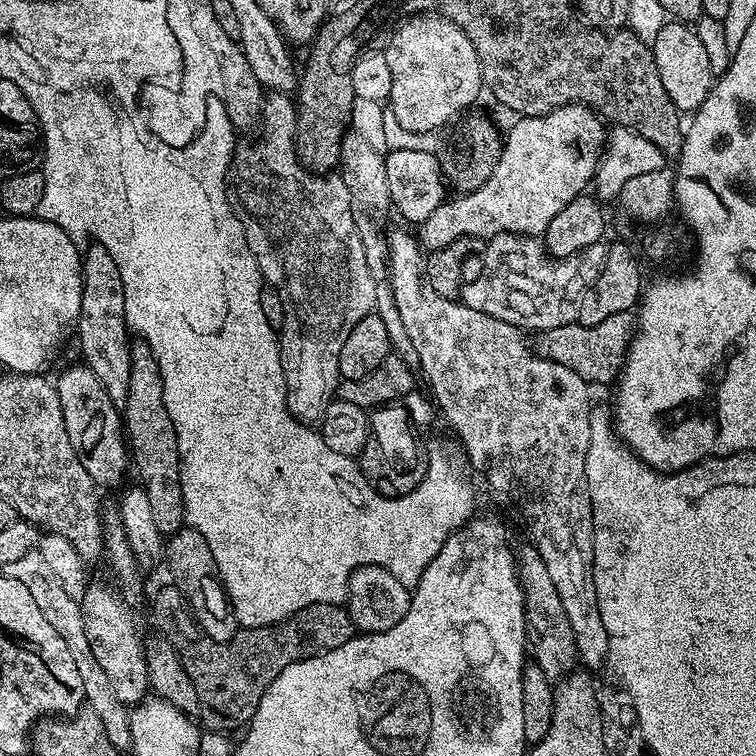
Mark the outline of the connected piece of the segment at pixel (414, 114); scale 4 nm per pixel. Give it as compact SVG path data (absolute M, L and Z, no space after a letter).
M417 14L407 17L396 30L383 51L386 62L390 62L390 94L387 103L394 118L398 118L398 126L406 126L406 130L411 132L427 134L442 127L451 116L459 117L465 110L471 109L475 105L472 103L482 93L480 59L462 29L444 16Z

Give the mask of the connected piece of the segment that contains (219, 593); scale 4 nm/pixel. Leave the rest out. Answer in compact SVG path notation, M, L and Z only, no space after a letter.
M187 526L167 537L164 545L164 556L168 560L168 572L173 576L174 586L179 590L192 617L196 620L196 626L211 640L217 640L223 644L229 638L235 636L238 631L236 616L232 613L232 604L228 601L228 595L224 592L224 583L220 580L220 571L214 562L214 554L210 554L210 546L206 546L206 538L198 534L198 530Z

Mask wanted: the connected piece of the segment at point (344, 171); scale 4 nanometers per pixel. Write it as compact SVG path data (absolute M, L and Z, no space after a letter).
M351 130L344 133L340 141L340 162L338 175L346 182L346 190L350 194L350 206L354 226L358 226L358 238L362 238L362 246L366 250L366 266L370 266L370 274L376 283L375 315L382 318L386 326L386 334L390 334L392 352L400 356L412 369L419 369L418 350L414 350L414 342L410 342L410 334L406 334L406 326L398 315L398 306L394 302L392 284L388 281L388 215L393 215L390 188L386 186L385 153L374 150L366 138Z

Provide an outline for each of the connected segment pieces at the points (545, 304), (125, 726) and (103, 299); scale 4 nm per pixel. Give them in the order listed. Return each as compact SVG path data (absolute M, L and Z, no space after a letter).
M500 232L498 235L491 237L484 245L484 255L482 257L482 263L484 265L480 268L480 273L476 277L469 279L467 283L461 287L459 294L459 301L461 305L467 311L470 312L481 312L486 314L490 318L498 318L502 322L510 322L515 328L521 330L529 330L528 328L533 328L533 333L539 334L550 330L554 326L566 326L567 324L577 323L576 319L576 306L580 302L580 296L587 290L591 284L594 282L594 278L598 278L598 274L602 274L602 266L606 266L606 254L608 253L608 244L601 242L595 244L594 246L586 246L586 250L582 250L576 256L568 256L565 260L555 260L547 250L544 249L543 243L537 237L534 236L519 236L513 232Z
M36 550L16 562L10 562L2 571L2 575L6 578L14 578L14 582L22 582L22 586L26 586L26 590L30 590L34 602L38 602L38 610L42 610L42 614L46 617L46 622L50 622L50 626L54 626L54 630L58 630L58 634L62 634L62 642L66 642L66 646L70 646L70 654L74 654L74 663L78 666L79 676L82 677L82 690L87 707L98 714L98 718L106 730L106 738L110 738L110 742L115 748L131 749L129 709L118 700L118 695L114 694L113 687L106 678L105 670L98 666L98 661L94 658L93 651L90 650L89 639L86 638L83 625L81 601L70 598L70 594L66 594L66 590L62 590L58 578L54 578L50 566L46 566L45 560Z
M92 242L83 249L82 263L84 265L84 289L82 290L82 306L80 307L80 319L78 321L78 332L80 328L80 352L83 363L102 382L110 402L118 406L126 402L126 394L130 394L130 358L132 357L132 344L130 329L124 321L124 311L126 310L126 298L124 297L124 287L122 286L122 274L118 274L118 266L114 266L114 258L110 258L110 250L106 246Z

